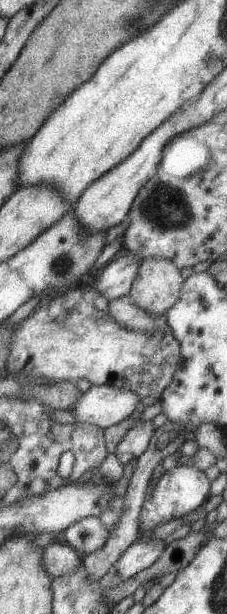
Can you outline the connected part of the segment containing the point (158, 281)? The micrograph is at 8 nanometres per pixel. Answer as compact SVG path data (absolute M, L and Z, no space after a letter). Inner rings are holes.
M165 257L142 258L129 297L151 315L165 315L180 297L183 279L173 261Z

